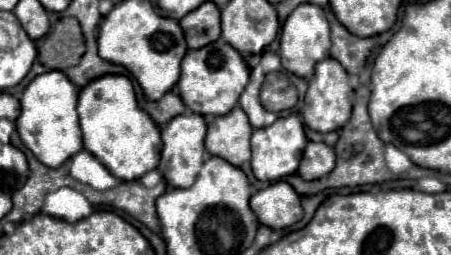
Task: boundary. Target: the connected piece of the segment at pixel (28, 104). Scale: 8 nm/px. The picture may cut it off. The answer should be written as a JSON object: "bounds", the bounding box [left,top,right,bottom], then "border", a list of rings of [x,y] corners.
{"bounds":[16,70,82,166],"border":[[[50,70],[36,76],[22,94],[22,112],[16,120],[16,128],[22,142],[34,152],[36,158],[42,158],[46,166],[62,166],[68,158],[82,150],[82,132],[76,114],[76,98],[76,86],[60,70]]]}

